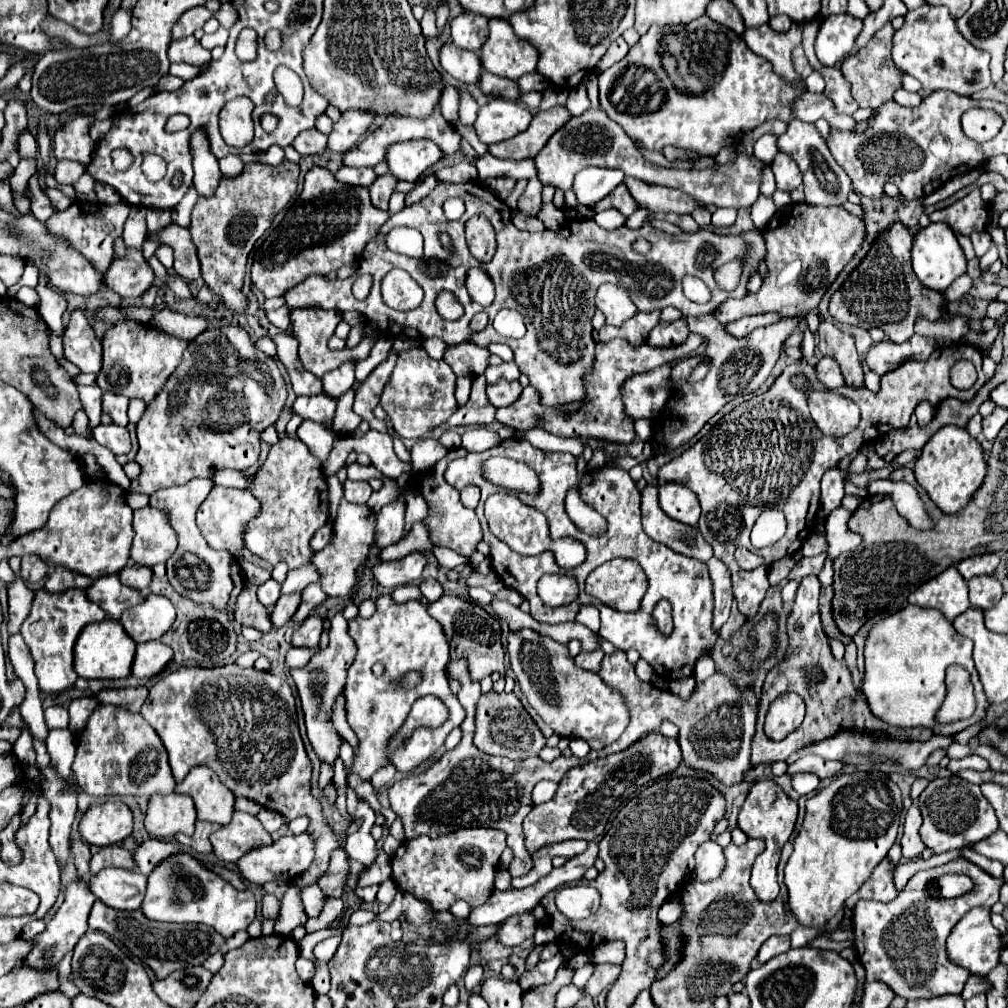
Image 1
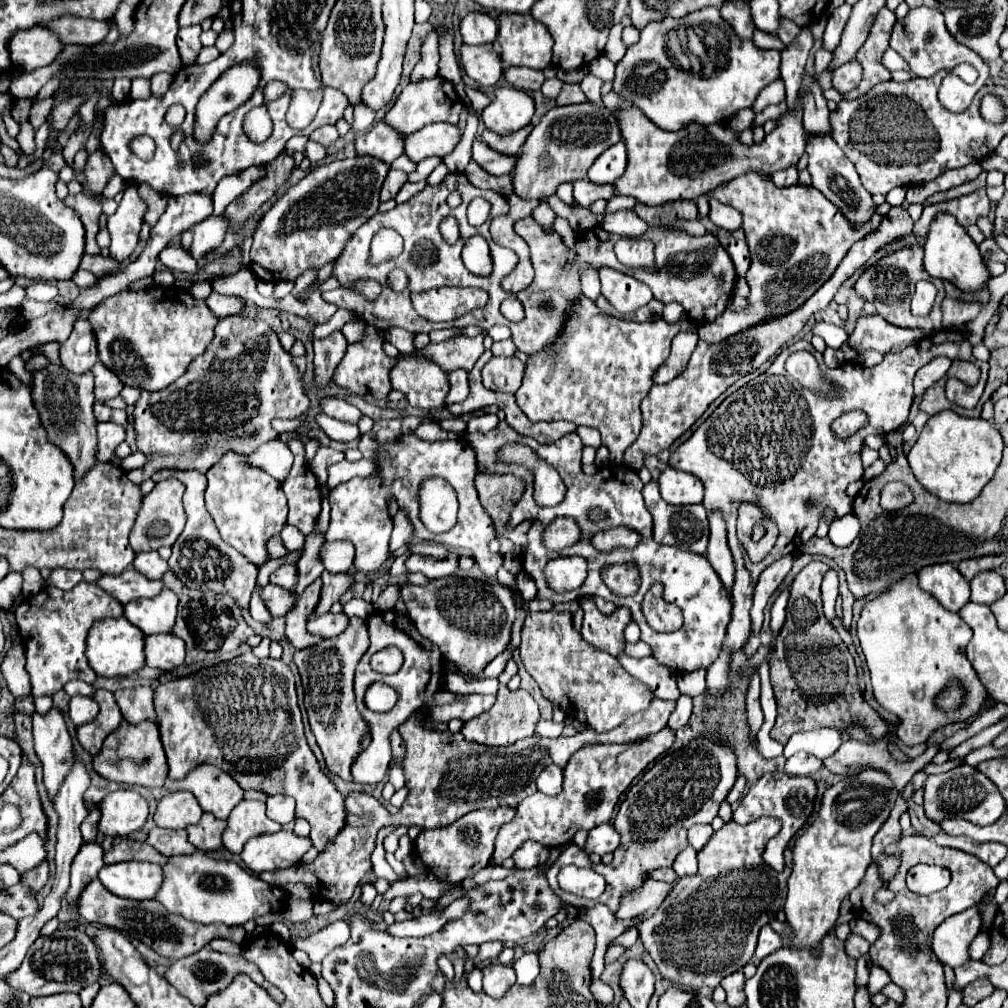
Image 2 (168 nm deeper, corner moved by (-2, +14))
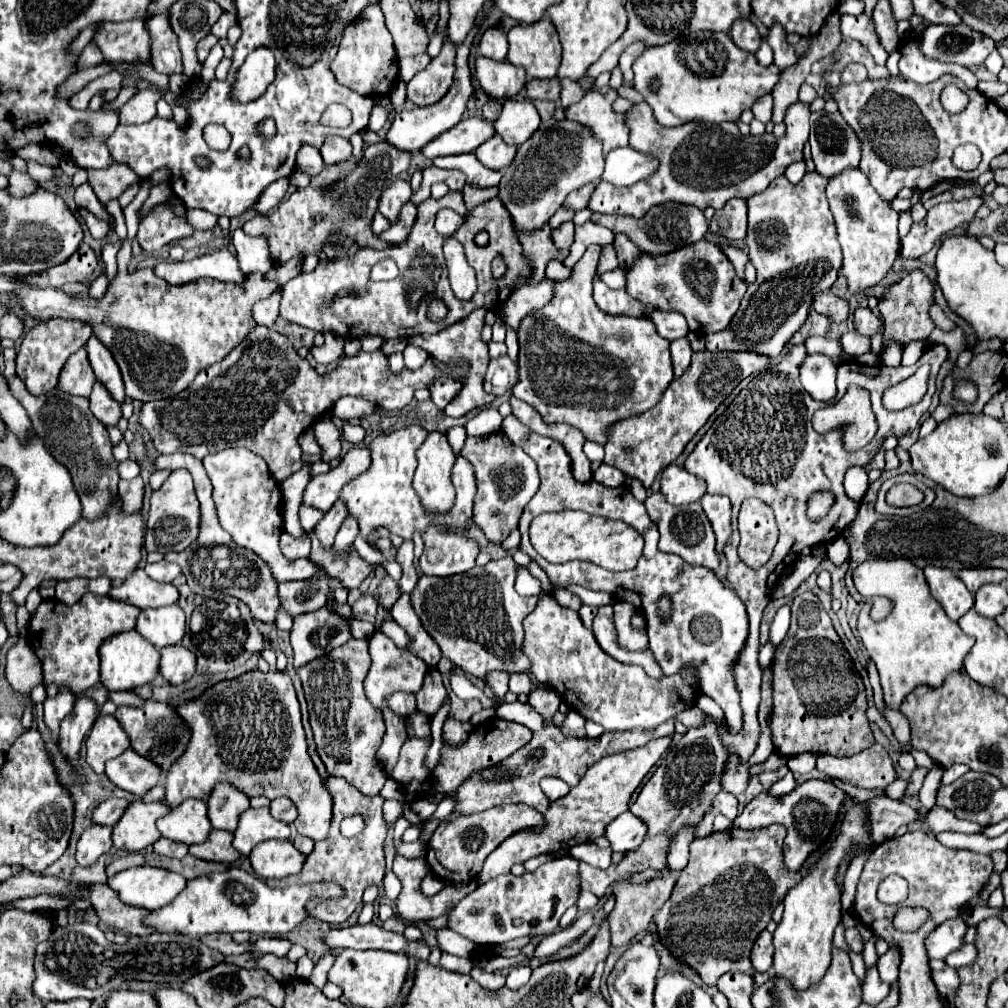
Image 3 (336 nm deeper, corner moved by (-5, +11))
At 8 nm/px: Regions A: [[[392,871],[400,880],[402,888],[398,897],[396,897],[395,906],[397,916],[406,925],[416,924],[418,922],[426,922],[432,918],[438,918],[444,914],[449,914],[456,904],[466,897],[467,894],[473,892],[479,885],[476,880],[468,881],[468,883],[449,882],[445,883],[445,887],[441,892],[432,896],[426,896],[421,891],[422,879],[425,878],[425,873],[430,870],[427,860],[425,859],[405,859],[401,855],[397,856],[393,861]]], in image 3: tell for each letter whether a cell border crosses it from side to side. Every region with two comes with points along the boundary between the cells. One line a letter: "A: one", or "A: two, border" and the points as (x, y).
A: one

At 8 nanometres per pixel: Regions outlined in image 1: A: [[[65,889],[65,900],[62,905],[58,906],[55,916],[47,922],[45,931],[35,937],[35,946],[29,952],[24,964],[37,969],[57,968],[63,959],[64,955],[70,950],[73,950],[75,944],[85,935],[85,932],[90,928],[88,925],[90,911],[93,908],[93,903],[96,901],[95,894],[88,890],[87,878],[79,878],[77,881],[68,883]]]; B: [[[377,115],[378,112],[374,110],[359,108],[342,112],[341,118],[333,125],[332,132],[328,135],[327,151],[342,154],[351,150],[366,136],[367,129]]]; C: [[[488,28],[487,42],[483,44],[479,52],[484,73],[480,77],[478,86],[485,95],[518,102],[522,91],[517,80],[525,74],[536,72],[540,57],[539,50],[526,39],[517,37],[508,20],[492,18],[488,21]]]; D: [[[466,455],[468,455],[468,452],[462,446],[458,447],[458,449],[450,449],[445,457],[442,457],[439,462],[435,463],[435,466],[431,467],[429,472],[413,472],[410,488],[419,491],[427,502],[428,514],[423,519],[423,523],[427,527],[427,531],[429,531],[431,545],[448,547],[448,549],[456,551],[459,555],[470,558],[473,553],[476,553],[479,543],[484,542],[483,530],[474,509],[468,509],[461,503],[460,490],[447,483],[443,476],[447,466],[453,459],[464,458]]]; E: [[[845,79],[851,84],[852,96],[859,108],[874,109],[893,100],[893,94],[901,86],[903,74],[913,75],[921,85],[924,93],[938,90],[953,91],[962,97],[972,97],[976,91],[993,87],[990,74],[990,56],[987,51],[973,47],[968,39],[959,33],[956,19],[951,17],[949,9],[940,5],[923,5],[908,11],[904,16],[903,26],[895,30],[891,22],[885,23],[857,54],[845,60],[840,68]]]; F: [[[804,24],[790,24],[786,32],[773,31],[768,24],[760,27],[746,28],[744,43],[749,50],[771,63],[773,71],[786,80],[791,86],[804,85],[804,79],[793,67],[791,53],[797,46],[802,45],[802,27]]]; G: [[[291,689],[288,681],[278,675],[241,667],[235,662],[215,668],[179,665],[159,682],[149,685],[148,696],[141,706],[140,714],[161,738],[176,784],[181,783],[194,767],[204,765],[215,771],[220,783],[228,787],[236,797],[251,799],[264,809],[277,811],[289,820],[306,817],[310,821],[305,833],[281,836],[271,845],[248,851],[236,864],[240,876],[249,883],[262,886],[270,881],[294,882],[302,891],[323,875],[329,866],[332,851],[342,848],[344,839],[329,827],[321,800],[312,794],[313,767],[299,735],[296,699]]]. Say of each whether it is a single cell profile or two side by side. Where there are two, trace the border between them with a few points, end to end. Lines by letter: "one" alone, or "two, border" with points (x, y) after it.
A: one
B: one
C: two, border (484, 72), (488, 71), (498, 76), (516, 80)
D: one
E: two, border (895, 30), (891, 39), (890, 58), (903, 73)
F: one
G: two, border (305, 832), (311, 835), (313, 841), (313, 858), (306, 869), (294, 879), (294, 882)

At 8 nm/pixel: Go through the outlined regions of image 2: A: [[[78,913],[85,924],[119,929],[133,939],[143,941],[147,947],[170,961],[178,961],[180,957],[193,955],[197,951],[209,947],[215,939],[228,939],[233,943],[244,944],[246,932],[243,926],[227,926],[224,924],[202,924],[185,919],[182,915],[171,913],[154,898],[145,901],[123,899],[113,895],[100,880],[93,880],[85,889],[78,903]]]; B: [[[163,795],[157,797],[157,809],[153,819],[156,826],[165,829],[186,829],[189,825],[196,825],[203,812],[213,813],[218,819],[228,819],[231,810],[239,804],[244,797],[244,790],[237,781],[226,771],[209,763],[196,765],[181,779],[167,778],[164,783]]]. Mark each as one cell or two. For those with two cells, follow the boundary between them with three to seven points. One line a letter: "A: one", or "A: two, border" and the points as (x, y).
A: one
B: two, border (165, 792), (188, 790), (204, 811)

